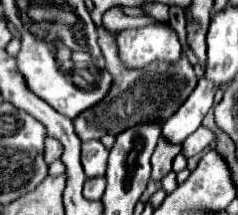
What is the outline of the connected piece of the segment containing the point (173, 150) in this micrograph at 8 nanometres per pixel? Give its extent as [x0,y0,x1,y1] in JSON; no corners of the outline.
[151,137,181,179]

